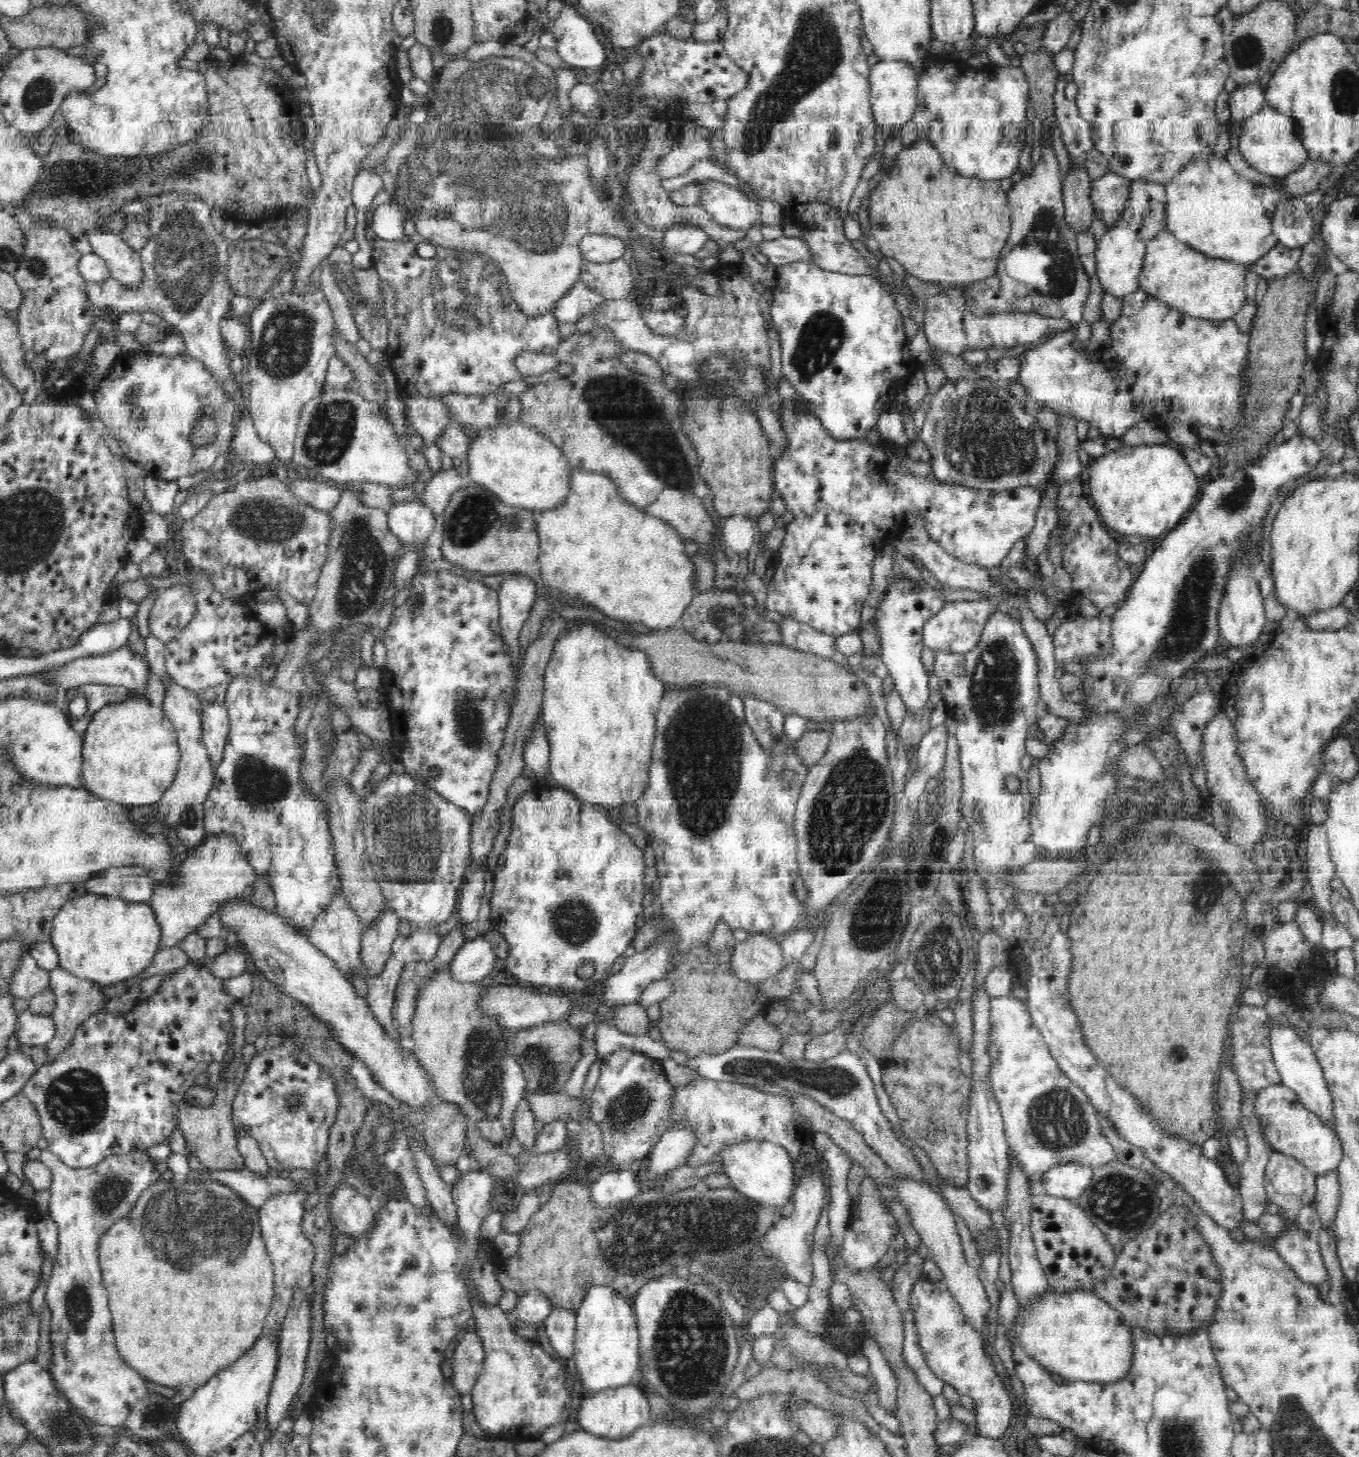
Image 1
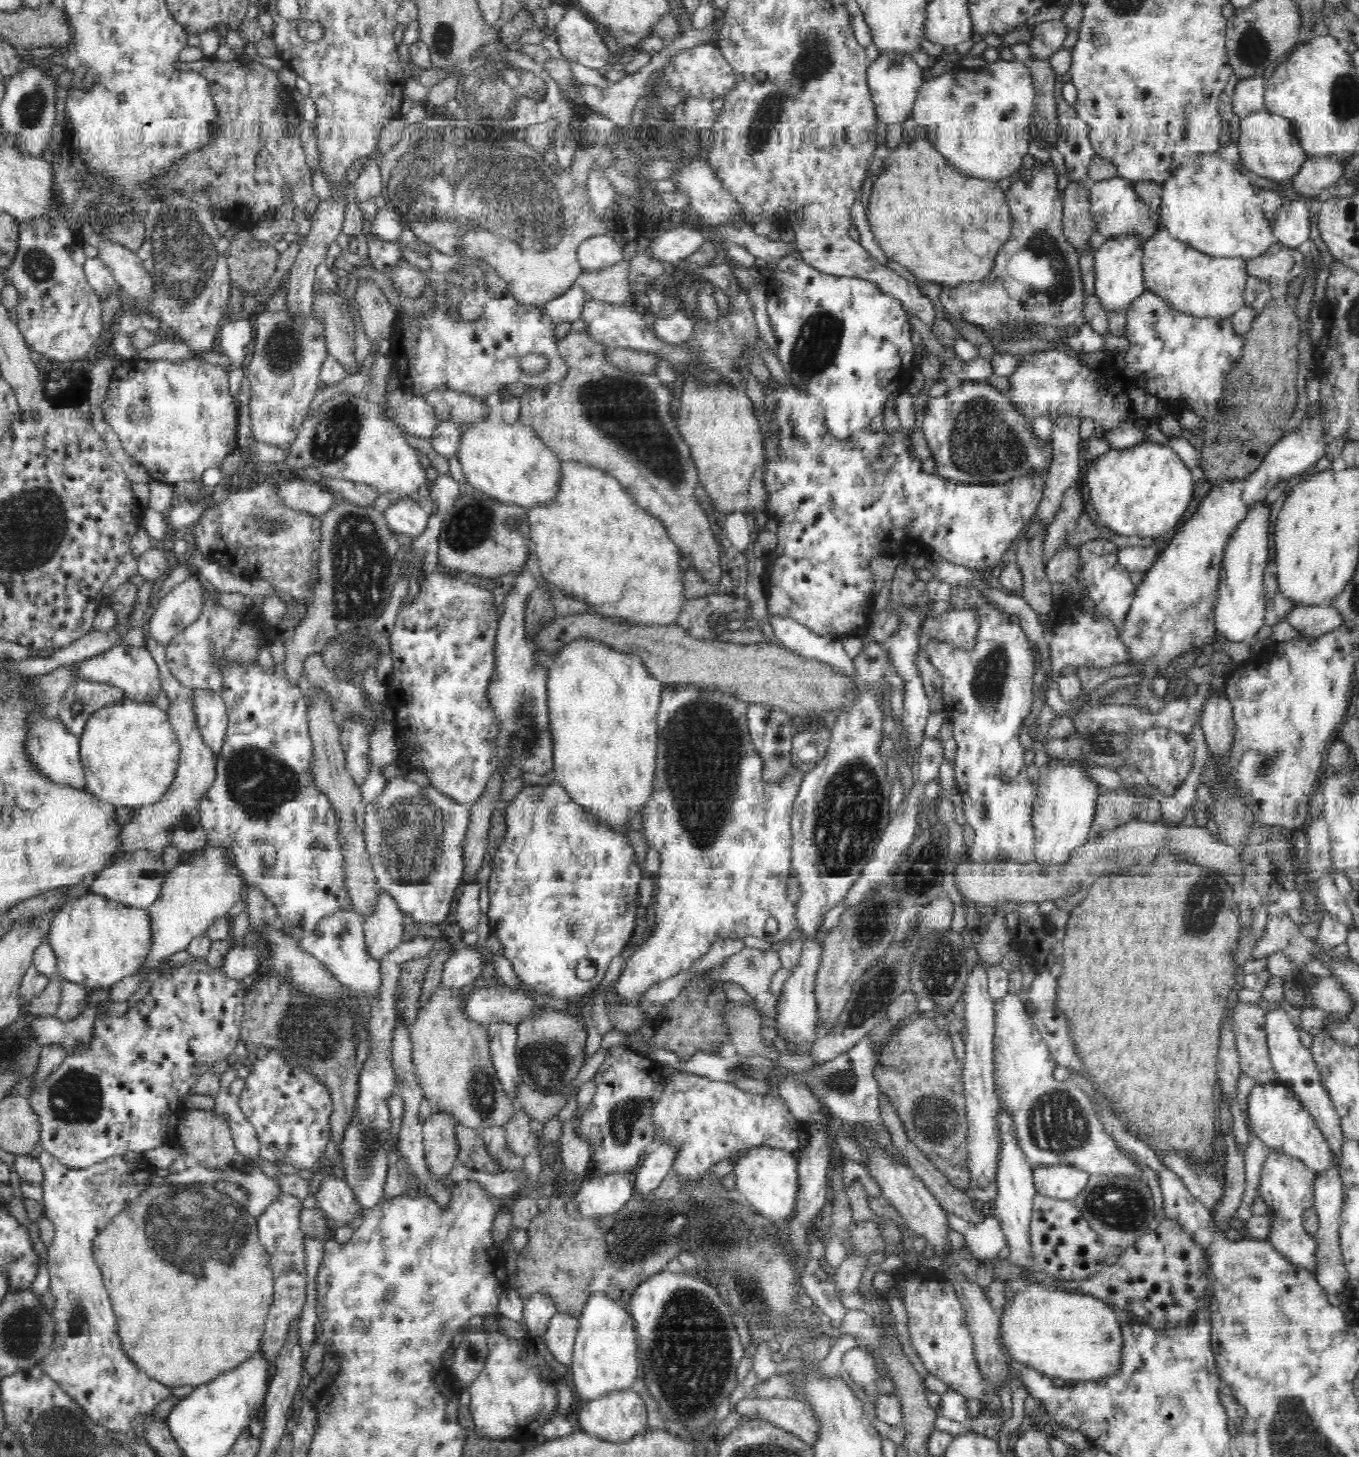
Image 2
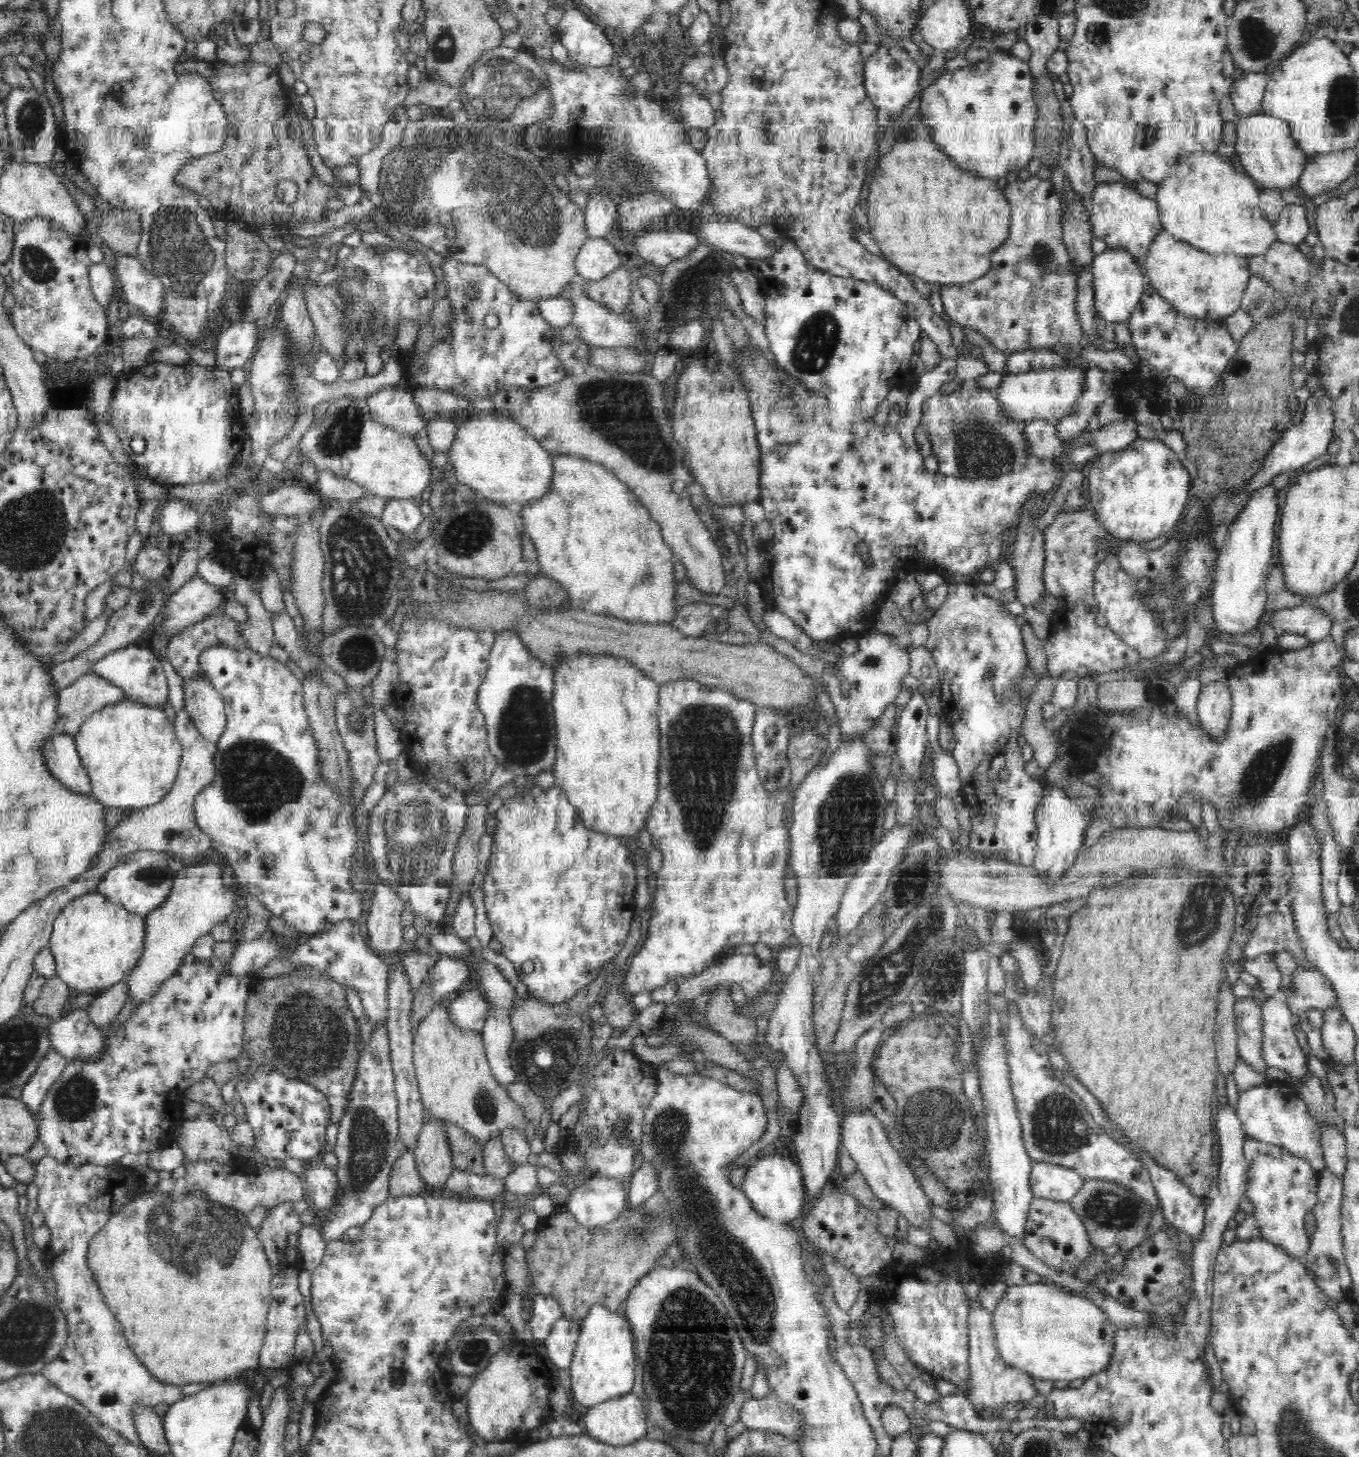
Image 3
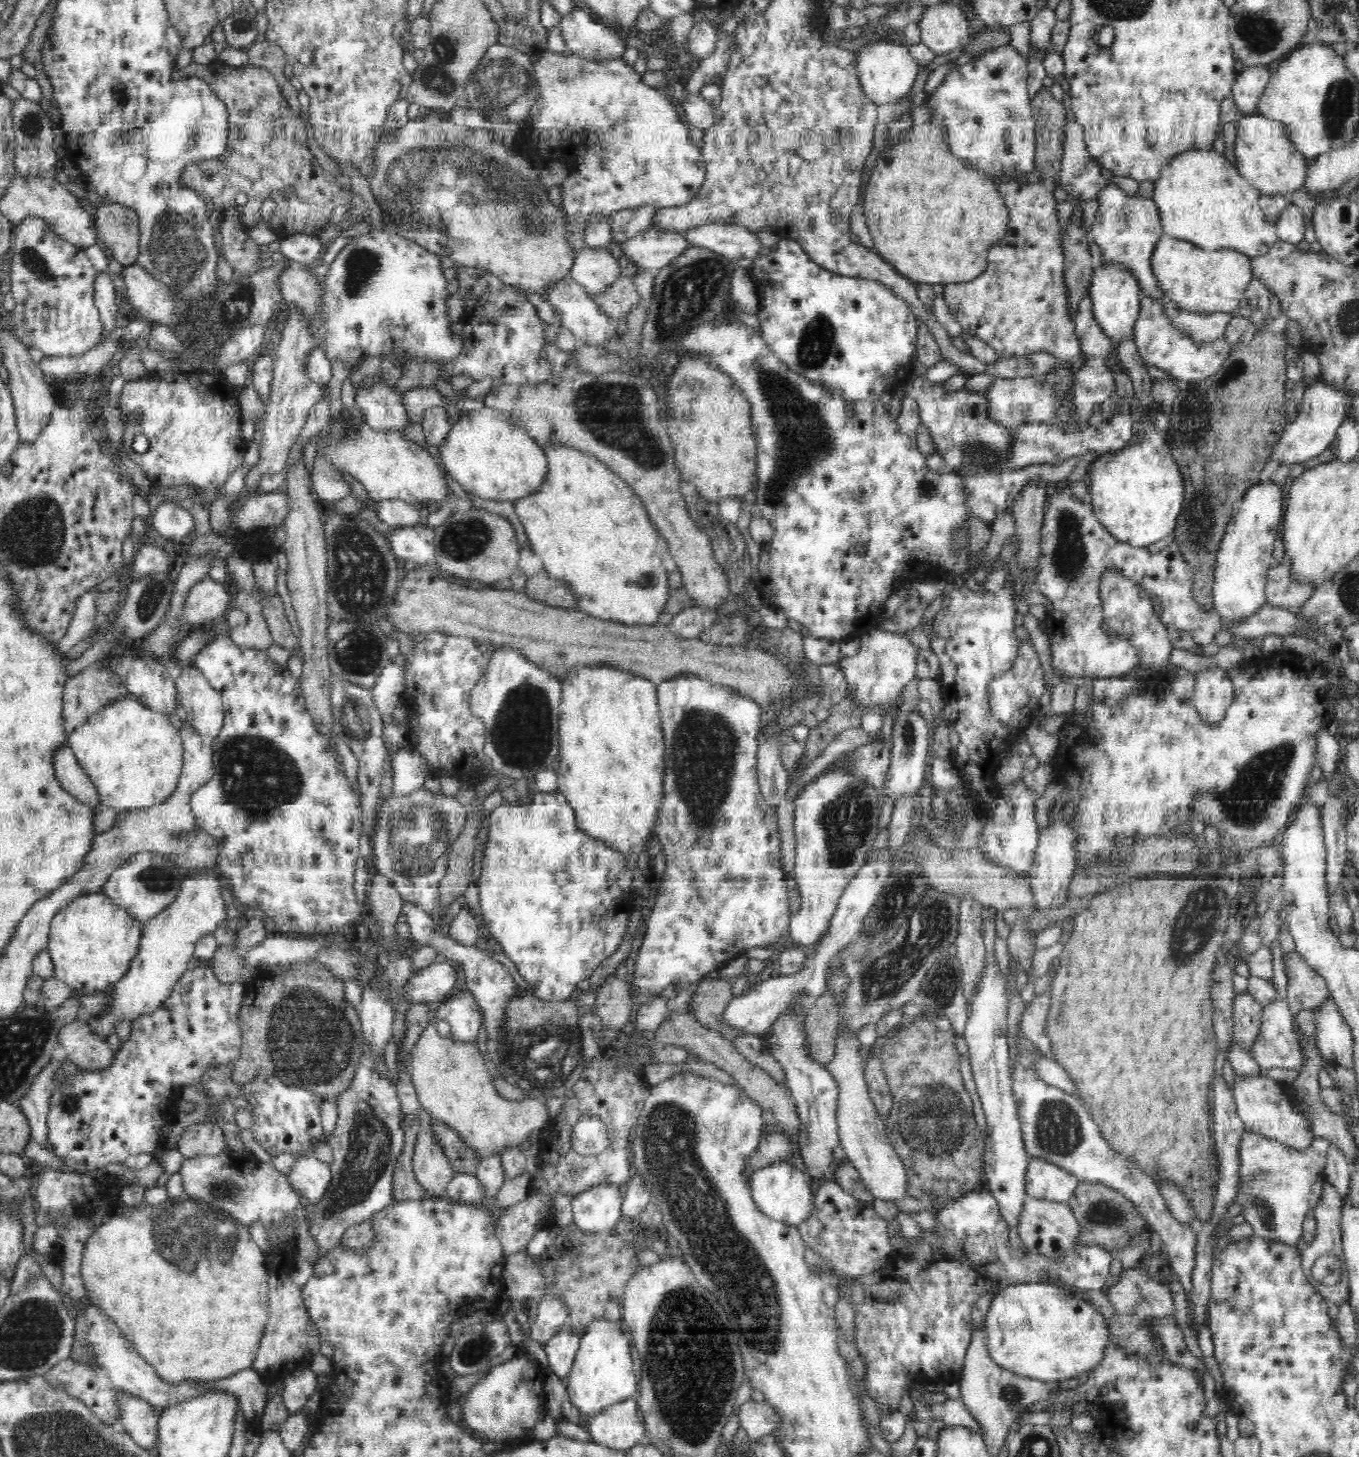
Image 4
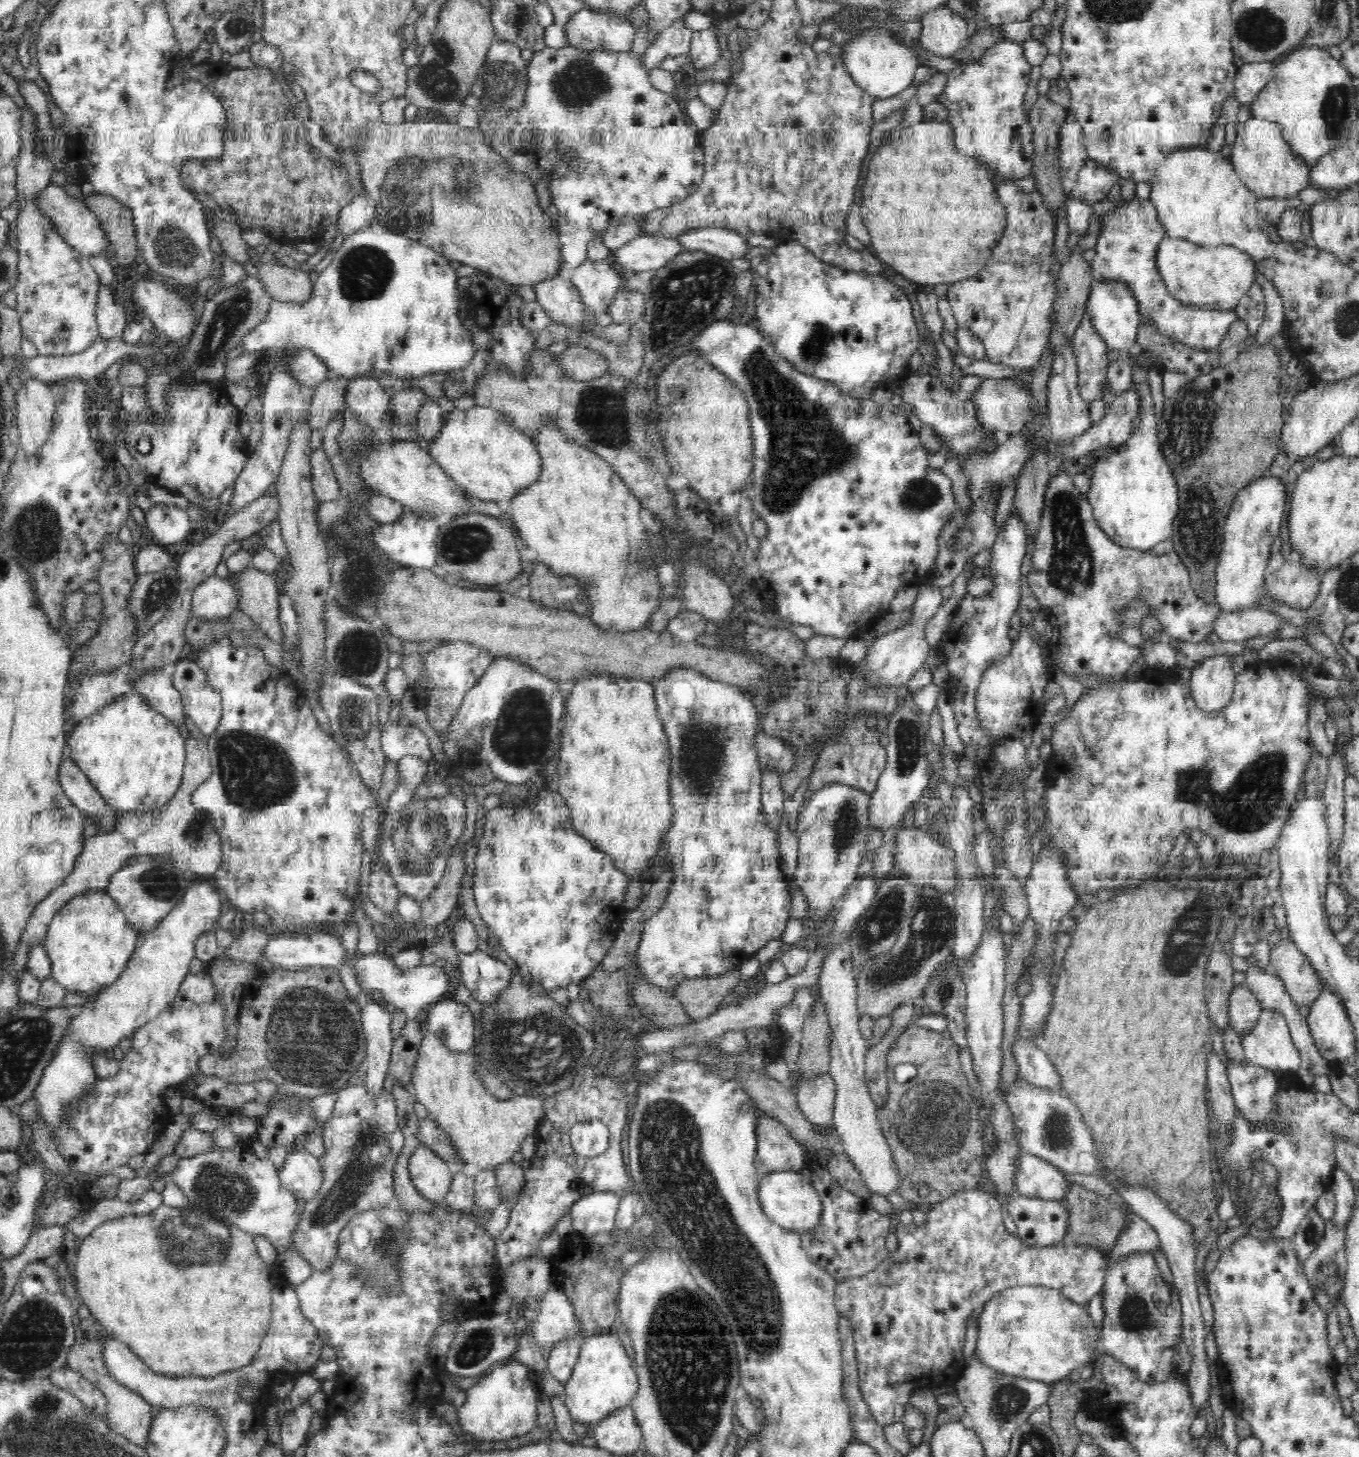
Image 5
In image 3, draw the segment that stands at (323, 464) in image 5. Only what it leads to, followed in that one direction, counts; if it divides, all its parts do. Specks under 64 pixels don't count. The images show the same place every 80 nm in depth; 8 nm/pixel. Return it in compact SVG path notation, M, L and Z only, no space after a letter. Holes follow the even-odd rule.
M328 470L318 471L316 490L318 490L318 494L326 500L334 498L343 503L368 495L368 491L362 486L346 478L336 476Z

